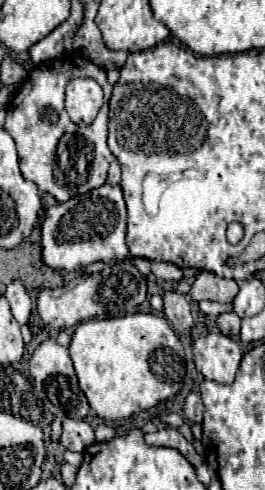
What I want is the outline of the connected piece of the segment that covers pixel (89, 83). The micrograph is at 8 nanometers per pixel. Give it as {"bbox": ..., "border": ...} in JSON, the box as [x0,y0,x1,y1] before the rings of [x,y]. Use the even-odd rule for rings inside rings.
{"bbox":[65,79,103,125],"border":[[[73,79],[67,87],[65,109],[75,125],[89,125],[101,109],[103,89],[95,79]]]}

